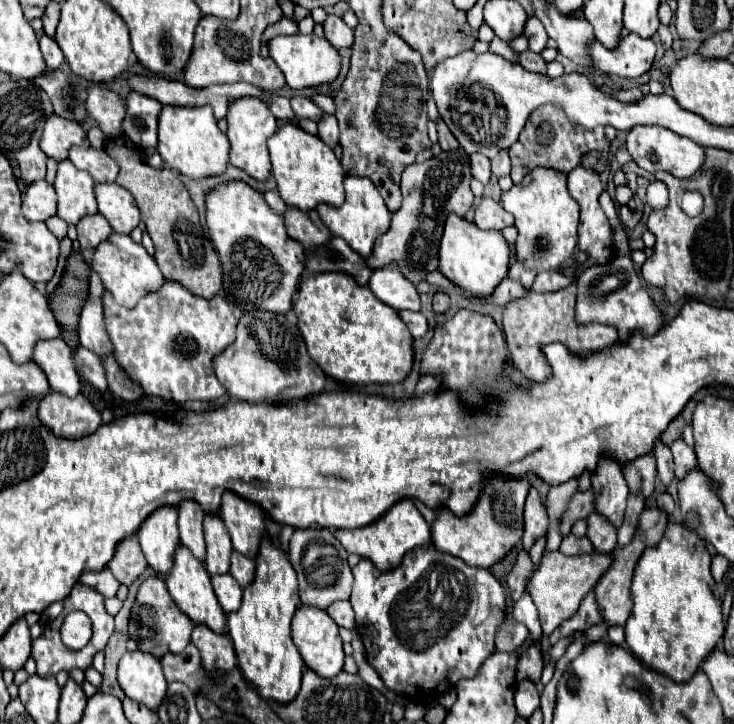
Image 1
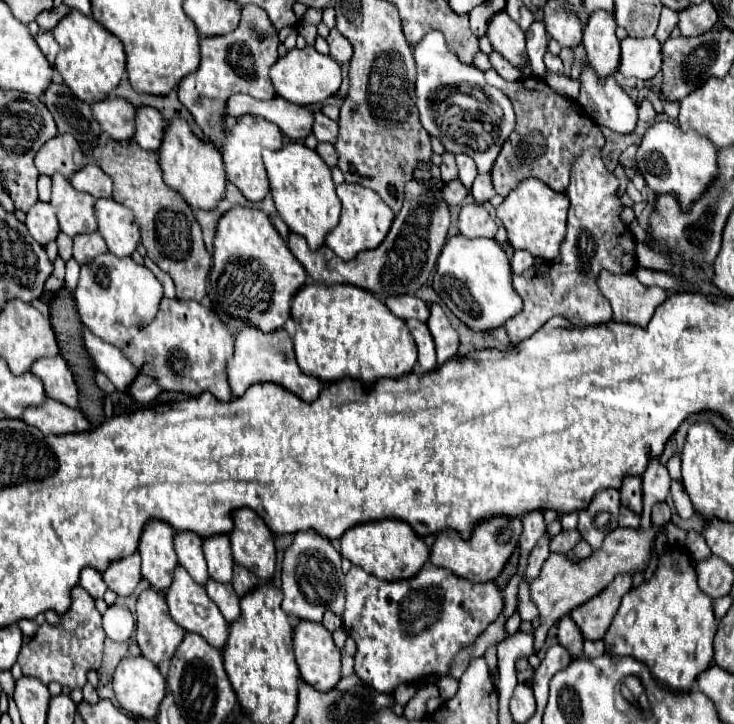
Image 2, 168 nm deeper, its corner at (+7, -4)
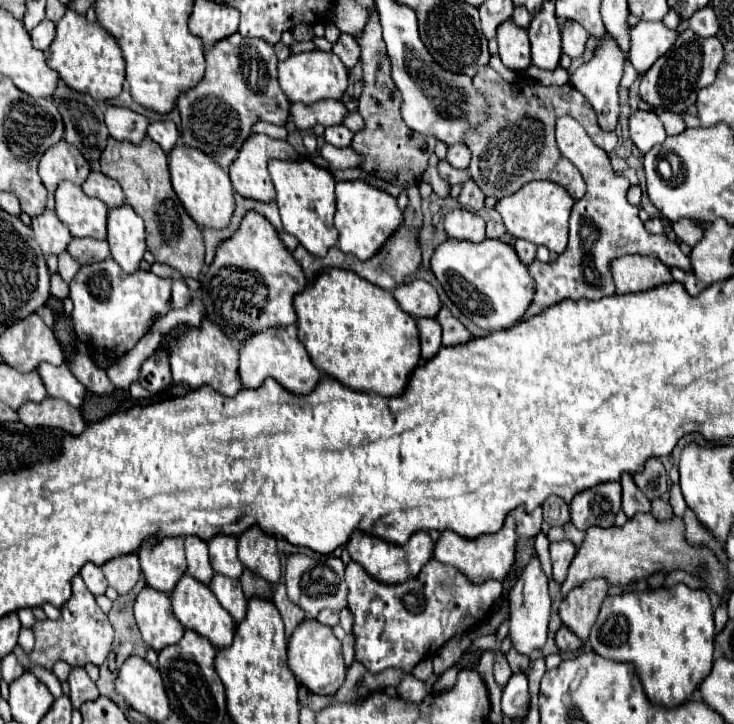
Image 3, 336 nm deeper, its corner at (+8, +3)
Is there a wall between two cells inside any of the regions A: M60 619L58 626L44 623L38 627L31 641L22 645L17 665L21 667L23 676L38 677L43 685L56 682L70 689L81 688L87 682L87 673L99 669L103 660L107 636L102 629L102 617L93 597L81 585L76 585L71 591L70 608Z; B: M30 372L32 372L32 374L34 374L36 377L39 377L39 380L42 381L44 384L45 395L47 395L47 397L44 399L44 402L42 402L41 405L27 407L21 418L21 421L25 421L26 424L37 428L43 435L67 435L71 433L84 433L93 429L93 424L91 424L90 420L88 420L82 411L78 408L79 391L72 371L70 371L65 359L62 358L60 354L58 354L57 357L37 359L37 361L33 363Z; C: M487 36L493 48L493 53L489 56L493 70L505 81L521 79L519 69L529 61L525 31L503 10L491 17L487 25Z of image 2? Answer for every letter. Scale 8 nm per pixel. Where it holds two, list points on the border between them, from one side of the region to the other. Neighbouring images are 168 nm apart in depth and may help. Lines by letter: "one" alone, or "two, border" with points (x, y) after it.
A: one
B: two, border (47, 397), (50, 396), (72, 408), (77, 408)
C: two, border (493, 52), (501, 54), (518, 70)

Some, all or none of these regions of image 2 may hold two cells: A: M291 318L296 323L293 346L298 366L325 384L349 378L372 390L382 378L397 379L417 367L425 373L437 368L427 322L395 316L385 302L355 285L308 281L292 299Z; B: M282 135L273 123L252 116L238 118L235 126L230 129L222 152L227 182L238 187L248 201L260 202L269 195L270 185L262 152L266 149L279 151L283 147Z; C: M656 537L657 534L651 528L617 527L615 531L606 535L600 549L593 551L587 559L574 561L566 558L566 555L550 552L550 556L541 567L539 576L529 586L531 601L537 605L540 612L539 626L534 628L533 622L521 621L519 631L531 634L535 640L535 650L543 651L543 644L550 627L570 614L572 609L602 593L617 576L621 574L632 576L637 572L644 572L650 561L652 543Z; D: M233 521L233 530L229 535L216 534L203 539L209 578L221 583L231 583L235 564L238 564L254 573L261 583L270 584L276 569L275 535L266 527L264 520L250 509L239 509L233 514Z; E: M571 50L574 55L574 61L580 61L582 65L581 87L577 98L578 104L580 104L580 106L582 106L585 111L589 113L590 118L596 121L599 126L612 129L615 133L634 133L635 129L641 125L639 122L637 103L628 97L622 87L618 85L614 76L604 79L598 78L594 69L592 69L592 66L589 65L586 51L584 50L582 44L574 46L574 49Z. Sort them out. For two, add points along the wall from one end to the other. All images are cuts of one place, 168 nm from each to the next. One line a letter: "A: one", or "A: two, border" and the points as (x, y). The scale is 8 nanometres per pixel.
A: two, border (406, 320), (405, 325), (416, 346), (417, 366)
B: one
C: one
D: two, border (229, 535), (228, 539), (235, 563)
E: one

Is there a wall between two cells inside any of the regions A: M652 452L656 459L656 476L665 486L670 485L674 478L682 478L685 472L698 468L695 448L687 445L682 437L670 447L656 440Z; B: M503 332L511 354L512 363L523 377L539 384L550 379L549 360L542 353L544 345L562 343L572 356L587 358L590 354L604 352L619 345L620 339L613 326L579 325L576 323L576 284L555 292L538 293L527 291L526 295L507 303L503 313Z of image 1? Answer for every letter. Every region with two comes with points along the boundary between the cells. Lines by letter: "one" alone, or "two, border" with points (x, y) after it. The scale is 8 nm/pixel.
A: two, border (670, 447), (673, 462), (675, 477)
B: one

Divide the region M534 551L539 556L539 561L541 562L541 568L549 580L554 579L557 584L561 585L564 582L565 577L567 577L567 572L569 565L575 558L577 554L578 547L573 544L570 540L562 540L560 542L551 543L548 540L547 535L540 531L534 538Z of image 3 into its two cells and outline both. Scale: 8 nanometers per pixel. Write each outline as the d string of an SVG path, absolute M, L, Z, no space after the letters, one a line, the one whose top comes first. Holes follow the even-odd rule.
M540 531L534 538L534 551L539 556L541 562L541 568L549 580L553 579L553 561L550 558L550 546L551 542L548 540L547 535Z
M570 540L553 542L550 546L550 558L553 561L553 579L561 585L567 577L569 565L577 554L578 547Z

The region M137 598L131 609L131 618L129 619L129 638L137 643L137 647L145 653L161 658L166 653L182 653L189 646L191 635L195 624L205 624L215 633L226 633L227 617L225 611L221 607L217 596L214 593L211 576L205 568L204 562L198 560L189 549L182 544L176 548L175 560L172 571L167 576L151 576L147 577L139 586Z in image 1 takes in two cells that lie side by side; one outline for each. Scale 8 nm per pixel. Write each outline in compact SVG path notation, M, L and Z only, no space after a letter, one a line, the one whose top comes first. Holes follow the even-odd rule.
M182 544L176 548L172 571L164 578L169 594L177 607L196 624L202 623L215 633L226 633L227 617L214 593L211 576L204 562L198 560Z
M158 575L147 577L139 586L136 596L128 624L129 638L137 643L141 651L151 653L159 660L166 653L182 653L190 644L196 623L177 607L169 594L164 577Z

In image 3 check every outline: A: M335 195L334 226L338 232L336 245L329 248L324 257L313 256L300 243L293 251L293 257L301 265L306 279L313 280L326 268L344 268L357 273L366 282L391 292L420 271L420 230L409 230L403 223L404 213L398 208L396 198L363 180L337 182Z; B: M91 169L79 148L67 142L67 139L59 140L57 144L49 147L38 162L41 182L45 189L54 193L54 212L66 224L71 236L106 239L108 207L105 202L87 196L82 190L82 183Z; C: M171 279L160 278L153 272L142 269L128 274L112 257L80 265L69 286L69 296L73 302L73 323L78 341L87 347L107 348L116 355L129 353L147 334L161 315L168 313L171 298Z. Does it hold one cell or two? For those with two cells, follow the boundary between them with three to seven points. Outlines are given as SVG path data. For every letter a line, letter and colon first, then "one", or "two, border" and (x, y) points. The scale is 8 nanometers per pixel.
A: two, border (402, 223), (388, 236), (374, 254), (363, 260), (350, 253), (345, 253), (335, 245)
B: two, border (81, 186), (72, 181), (63, 180), (56, 186), (53, 190), (54, 192)
C: one

